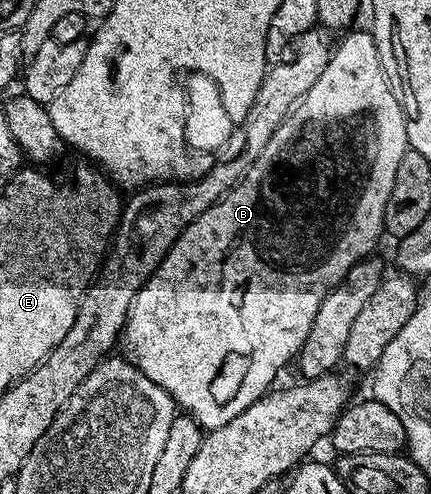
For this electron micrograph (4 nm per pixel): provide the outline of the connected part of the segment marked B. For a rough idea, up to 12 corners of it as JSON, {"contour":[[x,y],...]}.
{"contour":[[371,31],[138,290],[201,429],[300,355],[409,151]]}

